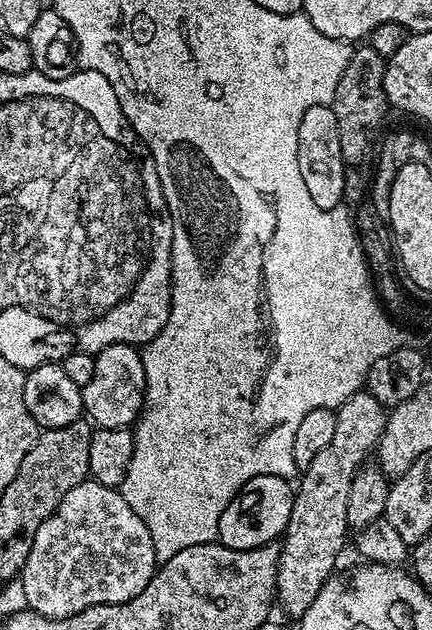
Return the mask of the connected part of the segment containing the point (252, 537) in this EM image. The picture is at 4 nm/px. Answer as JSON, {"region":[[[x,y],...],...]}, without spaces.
{"region":[[[256,476],[244,483],[224,508],[218,525],[217,541],[237,550],[277,543],[286,532],[293,503],[294,490],[287,479],[280,476]]]}

